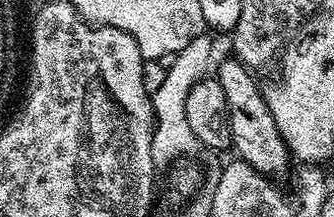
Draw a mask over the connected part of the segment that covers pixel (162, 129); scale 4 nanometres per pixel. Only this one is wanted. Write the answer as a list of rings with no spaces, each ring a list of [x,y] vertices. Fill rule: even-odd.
[[[208,33],[194,37],[194,41],[190,41],[190,45],[186,45],[186,49],[177,53],[177,61],[166,73],[166,81],[162,81],[162,86],[158,90],[151,92],[154,112],[152,157],[157,164],[175,164],[177,161],[183,160],[180,159],[183,155],[190,154],[194,149],[197,150],[198,144],[194,137],[194,129],[190,129],[190,124],[186,121],[186,96],[189,95],[190,89],[198,80],[209,74],[210,64],[213,62],[211,37],[213,38]]]

